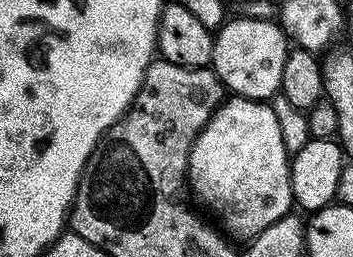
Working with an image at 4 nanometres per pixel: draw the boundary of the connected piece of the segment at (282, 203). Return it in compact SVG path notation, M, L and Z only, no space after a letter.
M236 96L223 100L194 140L188 189L198 196L197 204L207 205L222 220L221 228L235 238L252 238L291 212L290 157L270 103Z

